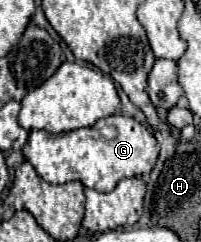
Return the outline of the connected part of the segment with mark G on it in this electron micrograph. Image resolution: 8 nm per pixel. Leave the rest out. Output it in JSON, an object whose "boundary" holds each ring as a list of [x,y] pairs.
{"boundary":[[[113,114],[109,118],[97,120],[93,126],[71,132],[49,134],[45,130],[33,130],[29,132],[21,152],[25,160],[35,168],[35,172],[49,184],[79,180],[87,188],[111,192],[119,180],[151,172],[159,154],[159,144],[153,132],[143,124],[135,122],[133,118]]]}

